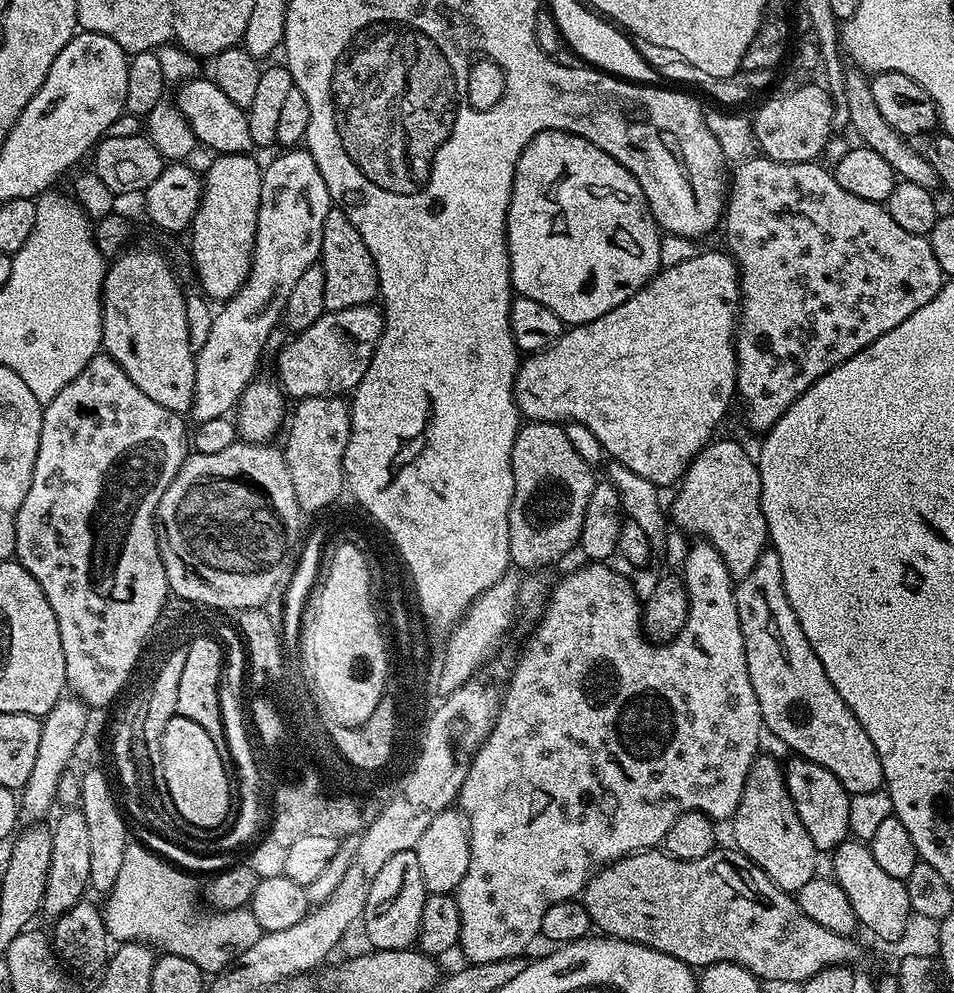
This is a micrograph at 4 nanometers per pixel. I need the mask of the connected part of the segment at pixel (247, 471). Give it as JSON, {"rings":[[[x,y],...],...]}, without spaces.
{"rings":[[[237,442],[226,446],[218,454],[192,454],[184,461],[184,465],[178,470],[178,474],[166,486],[166,494],[162,494],[160,505],[156,507],[156,538],[160,541],[160,557],[166,570],[168,586],[173,597],[181,596],[187,603],[205,603],[213,605],[218,610],[235,610],[237,608],[262,608],[269,602],[268,599],[276,592],[276,587],[285,583],[290,572],[290,561],[294,556],[300,536],[300,519],[302,513],[298,506],[298,500],[294,498],[294,482],[290,482],[290,470],[284,461],[283,451],[279,447],[272,448],[271,443],[249,444]]]}

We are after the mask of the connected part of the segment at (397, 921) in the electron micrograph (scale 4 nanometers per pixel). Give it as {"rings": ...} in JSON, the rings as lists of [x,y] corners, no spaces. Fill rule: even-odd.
{"rings":[[[402,850],[402,854],[394,854],[394,858],[387,859],[370,885],[362,917],[373,949],[402,950],[413,947],[418,940],[422,906],[428,895],[416,851]]]}

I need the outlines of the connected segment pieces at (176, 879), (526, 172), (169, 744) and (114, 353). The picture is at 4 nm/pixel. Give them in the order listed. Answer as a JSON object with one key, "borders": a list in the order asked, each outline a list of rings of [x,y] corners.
{"borders":[[[[129,843],[122,858],[122,870],[118,870],[118,882],[114,882],[112,891],[107,893],[105,899],[108,901],[102,904],[108,935],[116,942],[139,942],[157,949],[160,947],[165,953],[194,962],[194,966],[198,966],[205,974],[219,974],[242,953],[250,950],[254,942],[258,942],[262,934],[258,922],[248,906],[216,910],[211,913],[213,916],[199,916],[196,913],[196,884],[186,873],[176,868],[179,867],[175,863],[161,859],[141,843]]],[[[551,128],[538,134],[529,142],[526,150],[522,150],[516,163],[510,206],[506,214],[506,242],[510,258],[510,278],[512,279],[512,291],[516,296],[534,298],[534,302],[542,302],[542,306],[546,306],[550,310],[554,310],[554,314],[558,314],[558,318],[565,326],[594,322],[594,318],[602,318],[602,314],[610,314],[610,310],[614,310],[614,306],[622,306],[622,302],[626,302],[626,298],[630,298],[638,290],[642,290],[642,286],[660,271],[659,246],[661,237],[661,229],[655,218],[652,217],[652,211],[646,202],[646,194],[642,194],[642,186],[638,186],[638,182],[632,177],[630,170],[626,170],[626,166],[622,166],[614,158],[610,158],[610,154],[606,154],[606,150],[594,146],[594,142],[590,142],[573,132],[563,132]]],[[[174,715],[161,736],[162,766],[167,794],[177,807],[178,816],[198,827],[216,827],[226,818],[230,806],[230,777],[224,769],[221,745],[198,722]]],[[[132,248],[120,253],[107,265],[104,273],[104,294],[100,305],[104,313],[102,314],[102,348],[107,355],[111,356],[112,361],[128,375],[130,382],[134,382],[134,386],[138,386],[138,390],[142,390],[142,394],[146,394],[146,398],[154,398],[154,402],[158,402],[158,406],[166,406],[166,410],[187,413],[192,406],[194,398],[194,374],[196,373],[196,358],[194,355],[194,342],[188,336],[188,323],[186,322],[186,292],[180,289],[180,284],[176,281],[176,276],[172,273],[172,268],[168,265],[168,260],[160,252],[155,252],[152,248]]]]}

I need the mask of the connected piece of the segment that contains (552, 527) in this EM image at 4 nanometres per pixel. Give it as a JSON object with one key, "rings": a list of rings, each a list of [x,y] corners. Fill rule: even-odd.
{"rings":[[[537,420],[525,423],[517,432],[512,447],[514,496],[510,502],[510,558],[517,569],[540,570],[543,564],[562,559],[571,548],[573,551],[579,545],[586,502],[590,502],[590,494],[598,483],[597,477],[592,477],[592,472],[593,465],[578,458],[574,446],[570,446],[570,438],[566,438],[559,423],[547,424]]]}

